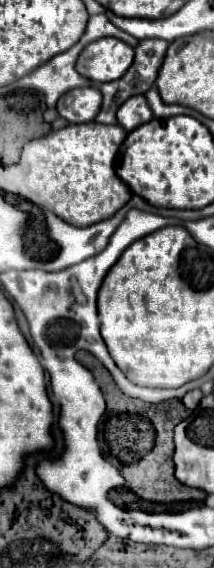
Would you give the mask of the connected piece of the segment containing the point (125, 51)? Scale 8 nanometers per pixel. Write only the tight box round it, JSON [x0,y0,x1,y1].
[76,37,134,83]

